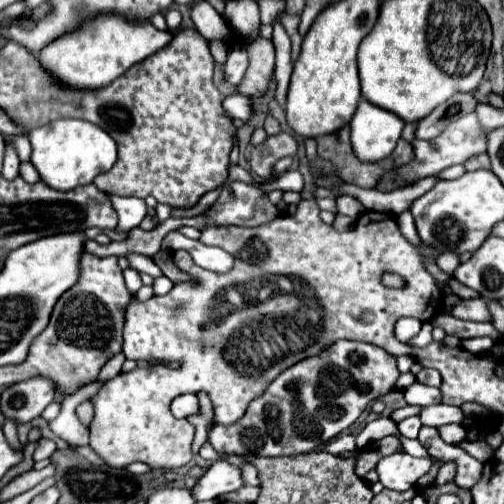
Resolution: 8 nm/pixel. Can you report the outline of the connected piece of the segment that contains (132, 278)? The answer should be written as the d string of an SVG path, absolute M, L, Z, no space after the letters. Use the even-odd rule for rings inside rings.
M126 269L124 271L124 279L126 279L126 285L132 293L136 293L140 287L142 287L142 281L140 281L140 273L134 271L134 269Z

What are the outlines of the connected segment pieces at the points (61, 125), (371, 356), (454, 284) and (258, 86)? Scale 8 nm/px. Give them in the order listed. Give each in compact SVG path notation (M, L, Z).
M58 119L28 133L32 143L32 165L44 183L60 191L88 185L96 175L108 171L116 163L116 141L98 125L84 119Z
M336 341L316 357L308 357L288 371L278 375L268 389L254 401L250 401L244 417L228 427L214 425L210 431L210 443L218 453L234 453L244 457L280 457L280 455L302 455L320 449L328 439L346 431L366 409L368 403L384 397L394 389L400 371L396 359L382 347L362 341Z
M451 278L448 284L451 290L454 291L454 295L458 295L460 299L472 299L472 297L476 297L476 295L478 295L476 291L472 291L470 287L466 287L466 285L461 284L454 278Z
M258 37L246 47L248 69L236 89L236 93L246 97L262 97L274 73L274 45L272 41Z

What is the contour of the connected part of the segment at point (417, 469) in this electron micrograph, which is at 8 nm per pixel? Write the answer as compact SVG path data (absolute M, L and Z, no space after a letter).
M394 453L378 461L376 471L380 477L380 483L386 489L394 491L408 491L416 487L418 479L428 473L430 459L416 459L408 453Z

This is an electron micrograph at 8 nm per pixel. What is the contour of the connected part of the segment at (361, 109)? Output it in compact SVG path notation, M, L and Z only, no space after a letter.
M362 99L350 125L356 157L360 161L376 163L394 151L404 121L398 115Z

